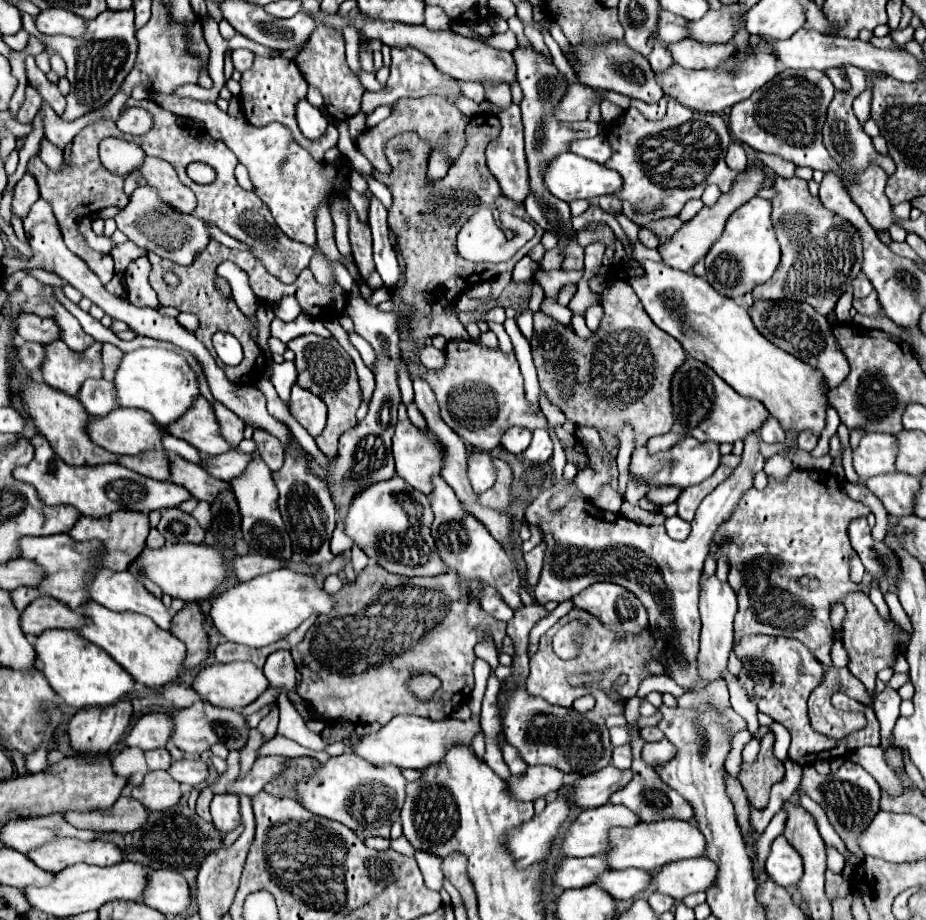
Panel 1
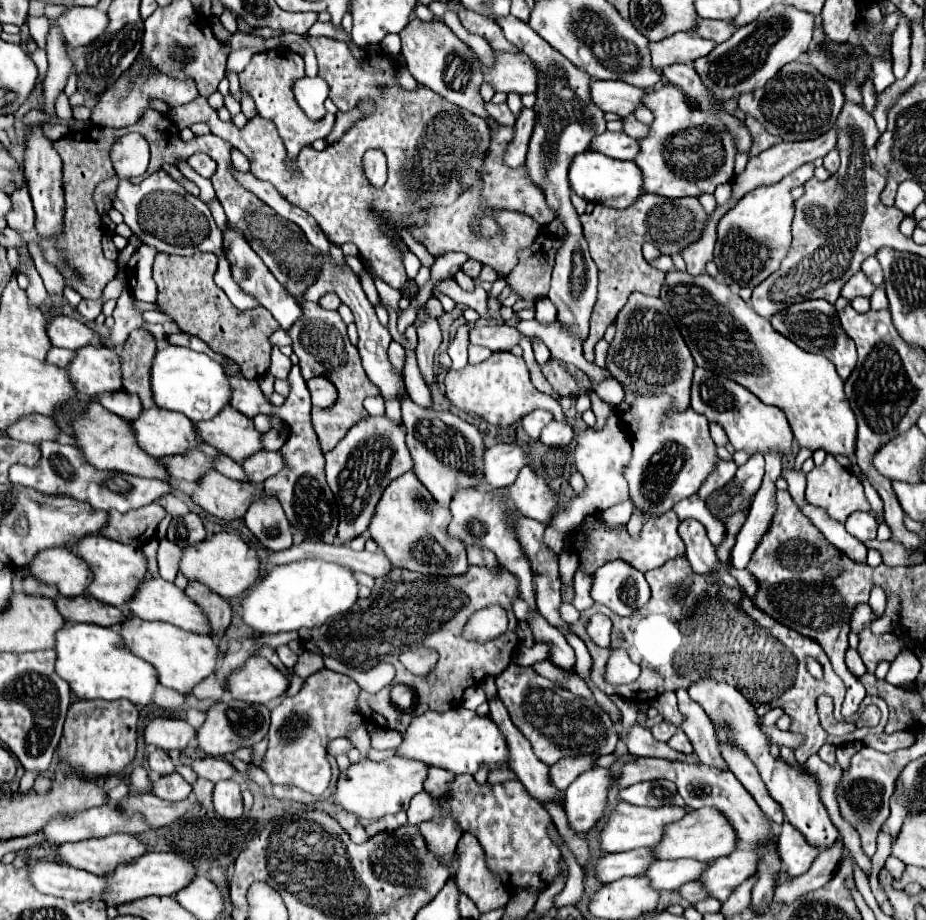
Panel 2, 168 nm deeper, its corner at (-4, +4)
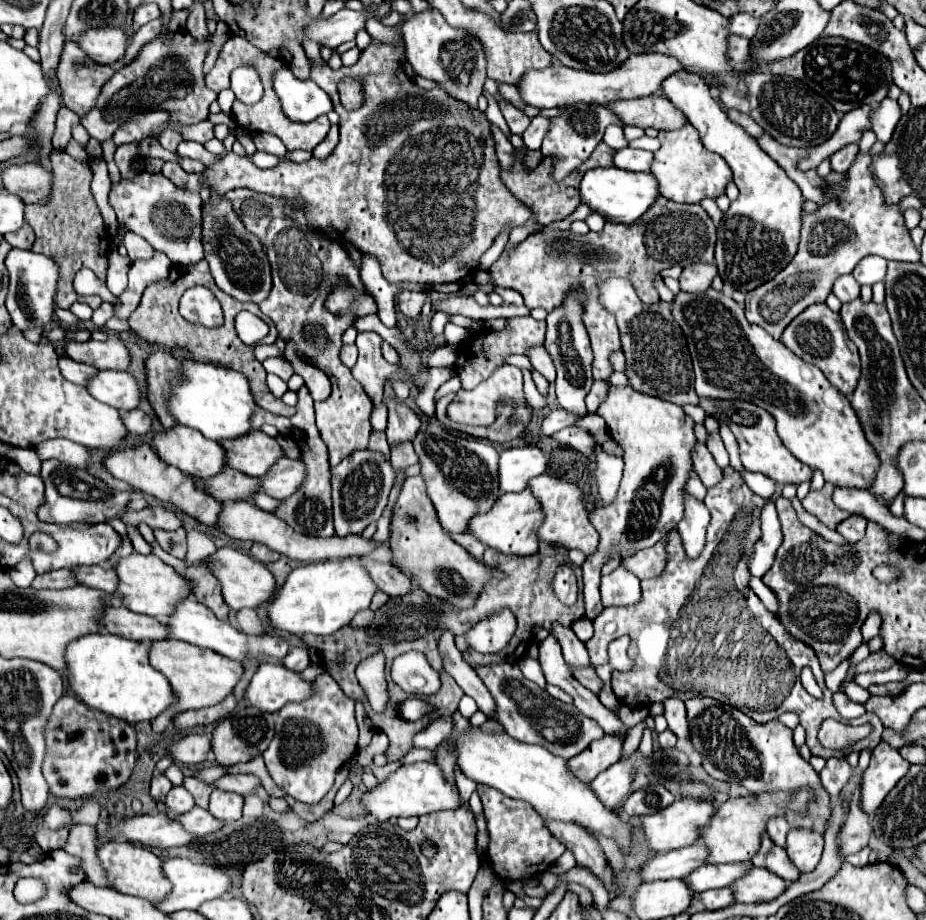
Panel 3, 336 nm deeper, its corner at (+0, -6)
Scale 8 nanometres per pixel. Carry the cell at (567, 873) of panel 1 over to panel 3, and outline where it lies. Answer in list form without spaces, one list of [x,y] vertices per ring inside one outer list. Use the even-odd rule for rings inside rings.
[[[696,843],[690,847],[654,855],[650,861],[646,861],[640,867],[640,875],[644,881],[688,877],[688,873],[692,873],[692,869],[698,869],[706,863],[708,863],[708,855],[706,855],[704,845]]]

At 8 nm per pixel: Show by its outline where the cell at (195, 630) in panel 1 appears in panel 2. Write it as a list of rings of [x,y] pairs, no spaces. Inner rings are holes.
[[[196,581],[188,583],[186,595],[204,611],[204,615],[210,623],[210,635],[214,639],[220,639],[224,635],[226,627],[230,625],[230,619],[232,619],[230,603],[226,599],[222,599],[220,595],[212,593],[202,583],[196,583]]]

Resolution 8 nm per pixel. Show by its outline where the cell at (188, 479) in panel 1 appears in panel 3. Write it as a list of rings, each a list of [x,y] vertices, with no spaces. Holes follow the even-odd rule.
[[[234,501],[234,503],[224,503],[224,509],[218,519],[218,529],[224,531],[228,537],[234,539],[244,539],[244,541],[256,541],[264,543],[272,551],[286,555],[296,561],[304,563],[314,563],[314,561],[328,561],[328,559],[344,559],[344,557],[362,557],[370,555],[376,549],[376,543],[372,539],[364,539],[362,535],[348,535],[348,537],[308,537],[302,533],[296,533],[284,521],[280,521],[274,513],[266,513],[258,507],[254,507],[248,501]]]

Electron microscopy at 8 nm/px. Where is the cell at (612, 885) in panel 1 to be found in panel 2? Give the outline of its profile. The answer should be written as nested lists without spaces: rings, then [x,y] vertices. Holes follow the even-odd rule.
[[[676,859],[676,861],[654,861],[646,871],[644,877],[648,879],[650,887],[660,889],[678,889],[680,885],[694,881],[704,871],[706,863],[694,859]]]

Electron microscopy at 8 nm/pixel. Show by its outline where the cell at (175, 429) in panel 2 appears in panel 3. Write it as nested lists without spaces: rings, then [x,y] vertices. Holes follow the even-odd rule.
[[[176,425],[172,429],[166,429],[164,433],[156,433],[154,435],[154,447],[156,453],[160,455],[162,461],[166,461],[168,465],[178,467],[180,471],[204,479],[204,477],[214,477],[216,473],[220,473],[220,469],[226,467],[226,451],[218,441],[208,441],[202,433],[198,433],[192,427],[186,425]]]

